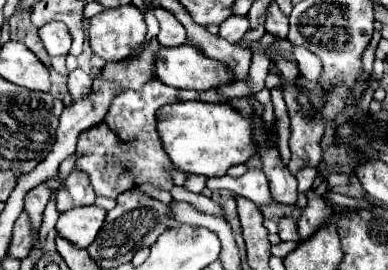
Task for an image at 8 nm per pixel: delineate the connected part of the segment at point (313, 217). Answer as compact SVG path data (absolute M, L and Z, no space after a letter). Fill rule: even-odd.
M315 190L307 192L307 200L309 202L307 202L307 206L303 208L303 212L297 220L301 240L311 236L321 224L325 224L325 220L329 218L329 212L331 212L331 208L325 204L325 200L321 196L315 194Z

